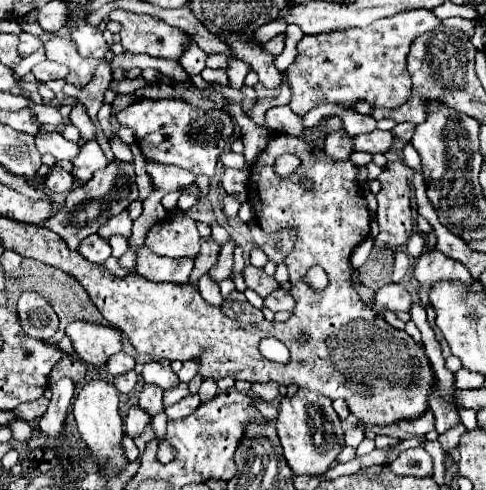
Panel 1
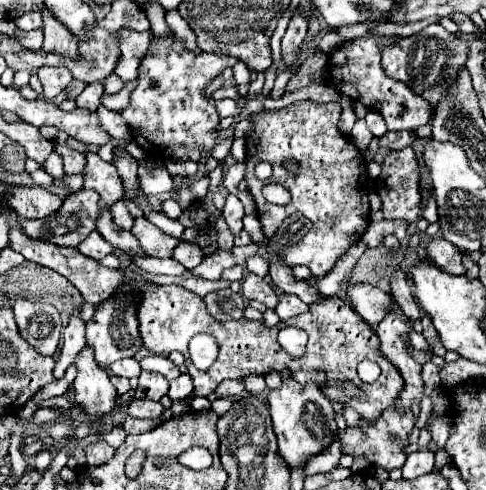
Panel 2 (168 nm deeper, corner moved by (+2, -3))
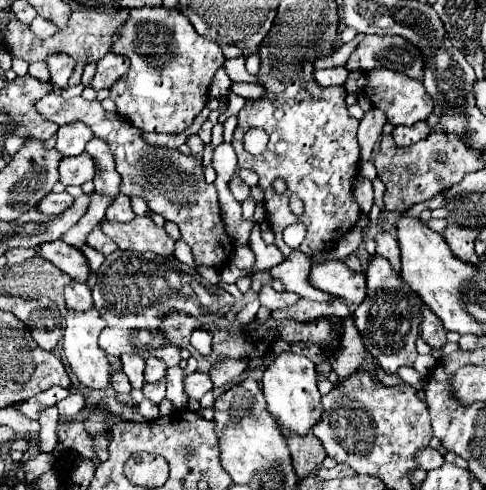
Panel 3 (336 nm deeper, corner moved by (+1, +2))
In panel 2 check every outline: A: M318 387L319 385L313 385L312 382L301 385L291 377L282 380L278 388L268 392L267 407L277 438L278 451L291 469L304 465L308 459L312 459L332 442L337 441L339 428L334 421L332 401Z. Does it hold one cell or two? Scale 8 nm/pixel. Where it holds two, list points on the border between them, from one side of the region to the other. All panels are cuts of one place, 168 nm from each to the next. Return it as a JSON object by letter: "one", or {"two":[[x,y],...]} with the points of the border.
{"A":"one"}

